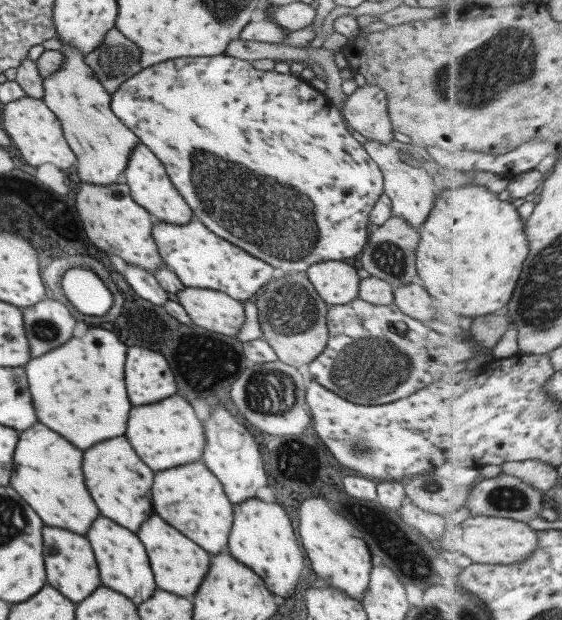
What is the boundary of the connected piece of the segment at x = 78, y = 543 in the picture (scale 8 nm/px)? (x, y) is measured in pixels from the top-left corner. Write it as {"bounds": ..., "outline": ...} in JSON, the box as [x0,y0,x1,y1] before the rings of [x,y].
{"bounds":[42,526,100,602],"outline":[[[44,526],[42,528],[42,556],[44,556],[44,568],[46,568],[46,582],[54,588],[58,588],[60,594],[64,594],[68,600],[80,602],[95,588],[100,586],[100,577],[96,562],[90,550],[90,544],[84,536],[72,534],[62,528]]]}

